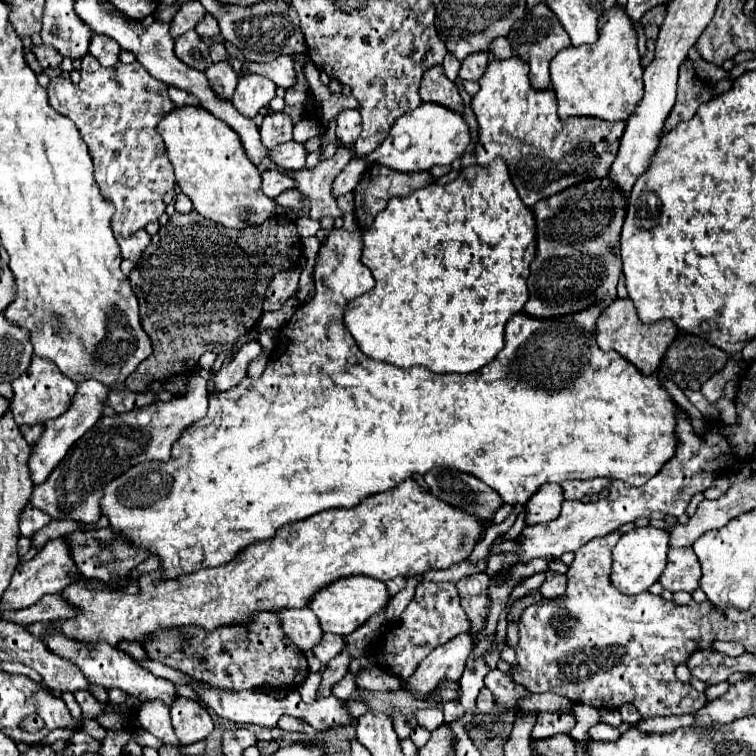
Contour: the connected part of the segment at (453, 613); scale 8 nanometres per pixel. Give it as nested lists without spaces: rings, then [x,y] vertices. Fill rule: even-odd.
[[[421,582],[415,588],[415,596],[409,602],[409,606],[403,610],[399,626],[393,628],[381,642],[377,650],[377,664],[387,668],[391,674],[395,674],[401,680],[407,680],[417,664],[439,644],[449,642],[457,634],[469,632],[469,618],[463,612],[459,604],[459,594],[455,588],[455,582]]]

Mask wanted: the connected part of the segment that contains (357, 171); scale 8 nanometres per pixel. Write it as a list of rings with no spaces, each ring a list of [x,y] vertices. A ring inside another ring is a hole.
[[[353,156],[349,160],[349,164],[343,168],[343,172],[339,174],[339,178],[333,182],[333,194],[341,196],[341,194],[347,194],[347,192],[353,192],[353,188],[361,180],[365,168],[367,168],[365,160],[359,158],[359,156]]]

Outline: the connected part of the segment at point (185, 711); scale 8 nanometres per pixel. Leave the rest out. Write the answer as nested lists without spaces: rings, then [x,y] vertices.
[[[177,698],[177,702],[171,706],[171,720],[181,744],[205,740],[213,730],[213,720],[207,708],[187,698]]]

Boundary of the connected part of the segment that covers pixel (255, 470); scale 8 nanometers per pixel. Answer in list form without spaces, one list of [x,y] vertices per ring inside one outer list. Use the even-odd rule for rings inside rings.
[[[331,228],[327,238],[321,242],[321,248],[315,258],[313,270],[315,294],[311,300],[297,306],[295,314],[287,324],[279,328],[277,346],[273,348],[267,368],[259,380],[243,378],[233,390],[215,392],[209,396],[209,412],[203,420],[187,426],[181,438],[173,444],[171,458],[163,462],[145,462],[129,468],[125,474],[115,478],[105,486],[105,496],[101,498],[101,510],[109,516],[111,528],[125,534],[133,546],[143,546],[161,558],[163,578],[177,578],[179,574],[191,574],[203,568],[225,566],[237,554],[241,554],[247,546],[271,538],[281,526],[291,524],[295,520],[309,518],[321,510],[331,508],[353,508],[363,498],[395,488],[397,484],[413,478],[415,474],[427,474],[433,466],[437,468],[461,468],[467,474],[479,476],[481,482],[491,486],[501,494],[507,504],[525,506],[529,498],[549,482],[561,484],[565,480],[589,480],[589,478],[611,478],[623,480],[631,486],[645,484],[657,470],[675,454],[675,402],[661,388],[659,374],[641,374],[631,362],[625,362],[621,354],[609,350],[601,352],[595,336],[595,322],[603,312],[601,304],[593,304],[577,314],[565,314],[565,318],[529,318],[529,314],[515,314],[505,328],[505,346],[489,366],[473,374],[435,374],[427,368],[397,368],[385,362],[373,362],[373,358],[365,358],[361,350],[357,350],[357,342],[349,338],[345,330],[343,312],[353,296],[361,296],[369,292],[375,284],[369,268],[361,262],[361,230],[347,232],[345,228]]]

